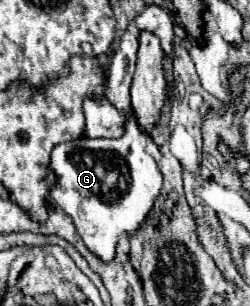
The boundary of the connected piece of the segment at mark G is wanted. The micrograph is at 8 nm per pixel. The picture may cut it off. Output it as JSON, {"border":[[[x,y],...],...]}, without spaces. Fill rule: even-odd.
{"border":[[[132,115],[120,139],[76,139],[60,143],[52,151],[50,167],[60,177],[52,191],[52,201],[66,215],[72,217],[74,227],[82,237],[82,241],[86,243],[86,247],[90,249],[90,253],[94,253],[104,263],[110,263],[116,257],[116,245],[122,235],[132,237],[148,223],[148,219],[152,217],[152,207],[160,197],[162,173],[156,161],[152,159],[148,147],[150,147],[150,137],[138,127],[136,117]]]}

